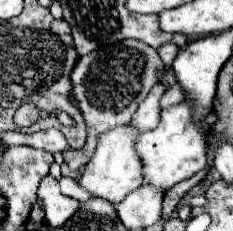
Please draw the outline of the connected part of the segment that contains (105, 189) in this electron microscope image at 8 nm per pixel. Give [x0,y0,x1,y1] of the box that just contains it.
[79,125,141,205]

